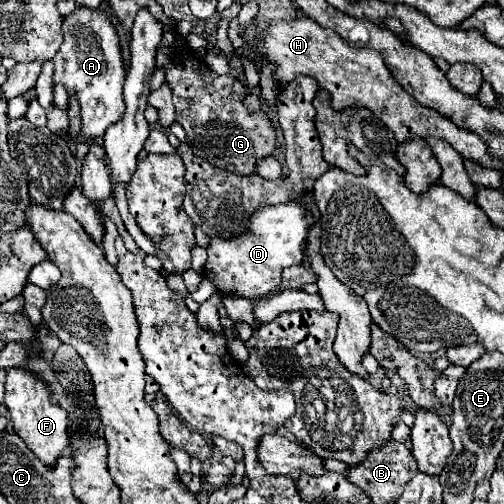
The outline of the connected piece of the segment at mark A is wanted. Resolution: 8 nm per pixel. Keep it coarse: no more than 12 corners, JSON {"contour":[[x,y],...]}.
{"contour":[[102,8],[64,18],[54,84],[78,98],[80,140],[124,114],[126,66]]}

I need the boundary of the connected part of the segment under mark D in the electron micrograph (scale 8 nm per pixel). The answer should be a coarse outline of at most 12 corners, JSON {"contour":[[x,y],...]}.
{"contour":[[256,210],[242,234],[212,236],[208,278],[222,296],[260,298],[302,264],[312,216]]}

